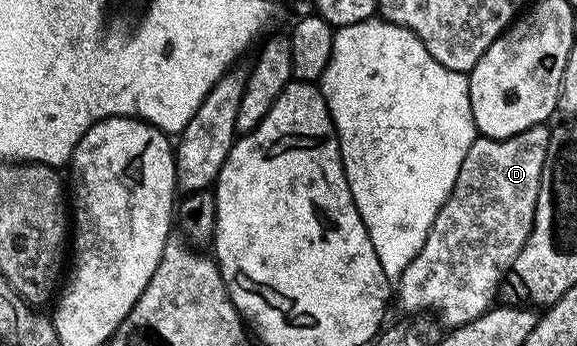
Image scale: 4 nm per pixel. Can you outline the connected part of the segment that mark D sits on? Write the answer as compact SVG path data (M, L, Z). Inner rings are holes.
M543 124L507 138L475 137L464 164L460 164L460 176L456 176L456 184L424 240L424 248L416 252L416 260L397 279L396 302L406 309L407 315L429 312L443 327L453 328L476 320L476 316L495 305L494 297L502 281L513 271L516 256L520 256L520 248L524 248L532 232L550 131L551 127Z

